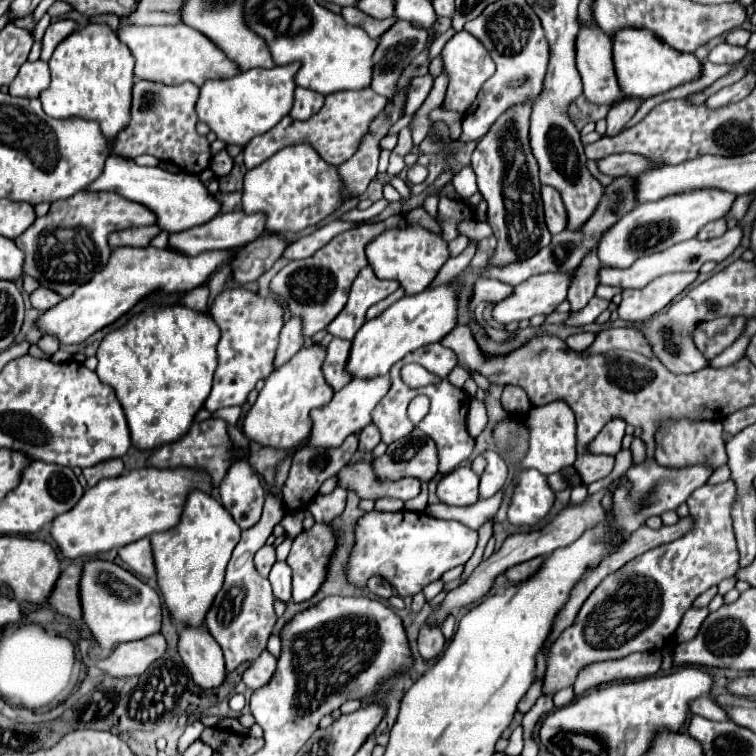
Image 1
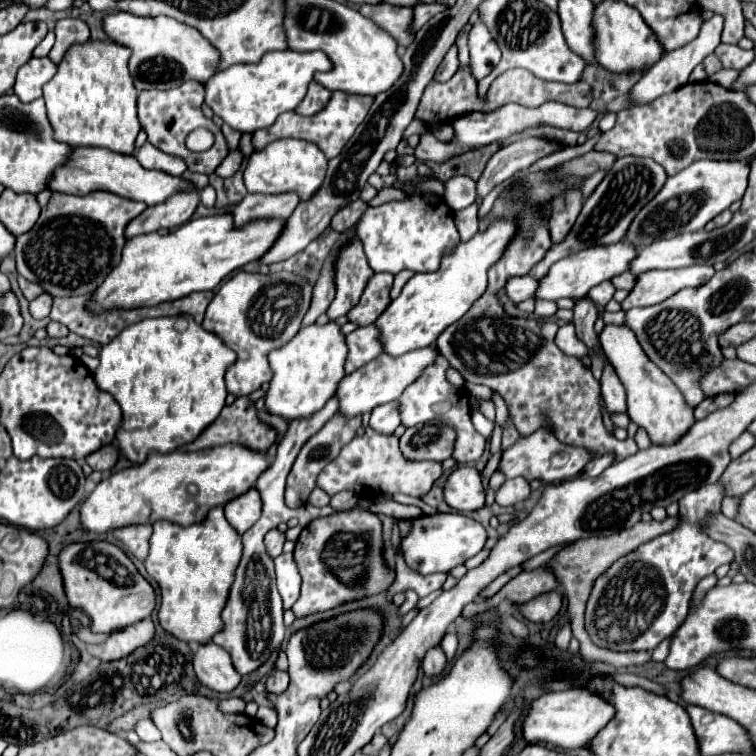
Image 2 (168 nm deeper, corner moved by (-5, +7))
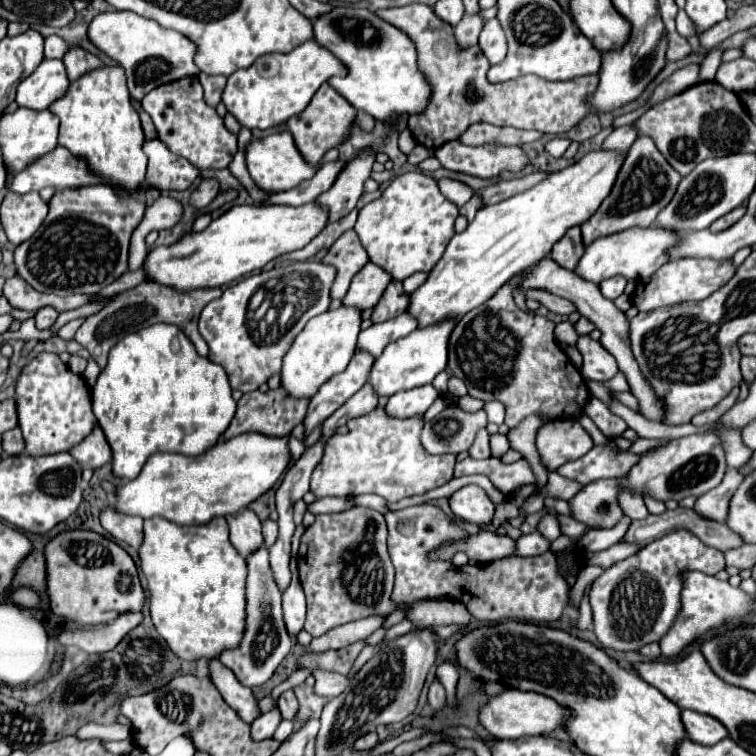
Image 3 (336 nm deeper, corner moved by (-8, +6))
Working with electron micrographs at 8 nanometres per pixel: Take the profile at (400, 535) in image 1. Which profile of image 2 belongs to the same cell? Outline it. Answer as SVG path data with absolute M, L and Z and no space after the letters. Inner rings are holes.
M440 513L434 517L416 519L412 533L402 541L402 551L410 569L418 573L424 573L424 575L438 573L438 571L448 573L456 565L480 553L484 549L486 539L488 539L488 533L478 521L462 513Z

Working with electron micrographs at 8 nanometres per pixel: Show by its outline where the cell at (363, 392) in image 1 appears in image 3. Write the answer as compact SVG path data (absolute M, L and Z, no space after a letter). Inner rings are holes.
M445 320L437 326L413 330L409 336L391 342L379 358L375 358L367 382L373 386L377 396L391 396L399 390L411 390L423 384L431 384L433 378L447 368L447 340L457 320Z

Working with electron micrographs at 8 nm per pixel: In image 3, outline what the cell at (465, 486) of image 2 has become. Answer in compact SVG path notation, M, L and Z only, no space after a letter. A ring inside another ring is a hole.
M475 484L459 488L449 498L449 506L457 518L461 518L465 522L473 522L477 526L489 524L493 520L493 514L495 514L493 502L487 498L485 490L475 486Z

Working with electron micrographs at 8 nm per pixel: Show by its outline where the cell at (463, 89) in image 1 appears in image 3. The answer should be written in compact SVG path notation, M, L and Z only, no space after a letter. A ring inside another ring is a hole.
M493 18L489 20L483 30L481 30L481 36L479 36L479 48L483 50L485 58L489 60L491 66L503 62L507 50L505 50L505 34L501 30L501 24Z

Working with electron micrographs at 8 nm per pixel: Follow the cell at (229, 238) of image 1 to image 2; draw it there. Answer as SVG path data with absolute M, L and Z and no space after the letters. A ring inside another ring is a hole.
M280 193L280 197L268 197L268 195L246 195L242 203L238 203L234 213L234 223L242 227L246 221L252 219L266 219L266 217L278 217L288 219L296 205L300 203L300 197L296 193Z

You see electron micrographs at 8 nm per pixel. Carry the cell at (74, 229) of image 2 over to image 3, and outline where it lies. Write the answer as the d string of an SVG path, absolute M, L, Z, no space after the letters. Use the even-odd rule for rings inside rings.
M97 184L79 190L65 190L55 194L49 202L49 214L39 230L23 244L15 248L15 268L21 278L37 292L49 292L57 296L71 294L97 294L111 282L115 282L123 272L127 272L129 258L129 238L135 226L145 214L145 202L137 196L119 196L111 186Z

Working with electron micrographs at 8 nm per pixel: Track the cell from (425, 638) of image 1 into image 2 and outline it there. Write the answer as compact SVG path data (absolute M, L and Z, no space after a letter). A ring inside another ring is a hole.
M440 647L436 649L430 649L422 661L422 669L428 677L438 677L446 667L446 657L444 657L444 651Z

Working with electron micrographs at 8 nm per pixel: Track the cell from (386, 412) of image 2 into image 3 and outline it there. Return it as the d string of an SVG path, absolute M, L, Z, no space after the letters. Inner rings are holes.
M431 384L413 390L403 390L389 398L385 410L391 418L413 418L427 412L427 408L437 400L437 396L439 392Z

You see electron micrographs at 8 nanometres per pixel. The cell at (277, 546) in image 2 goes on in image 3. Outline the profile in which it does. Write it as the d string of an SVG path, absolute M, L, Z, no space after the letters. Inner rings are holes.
M265 520L263 522L263 540L265 540L265 546L271 548L277 540L277 522L273 520Z

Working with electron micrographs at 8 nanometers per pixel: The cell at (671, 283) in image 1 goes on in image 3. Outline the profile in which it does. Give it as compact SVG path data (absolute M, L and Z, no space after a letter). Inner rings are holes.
M681 258L681 260L673 260L663 264L645 284L637 282L635 294L633 294L633 306L639 312L649 312L661 306L671 306L671 304L679 304L679 302L687 302L687 300L703 300L709 294L713 294L715 290L719 290L731 276L735 274L735 266L731 264L731 260L725 262L715 262L709 258Z

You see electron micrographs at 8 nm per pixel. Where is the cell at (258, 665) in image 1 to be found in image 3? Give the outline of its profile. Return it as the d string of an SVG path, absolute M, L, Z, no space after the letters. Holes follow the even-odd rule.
M287 690L287 692L283 692L281 696L279 696L279 710L281 710L281 714L283 714L283 718L287 718L287 720L293 720L293 716L295 716L295 712L297 712L297 698L295 698L295 694L293 694L293 690Z

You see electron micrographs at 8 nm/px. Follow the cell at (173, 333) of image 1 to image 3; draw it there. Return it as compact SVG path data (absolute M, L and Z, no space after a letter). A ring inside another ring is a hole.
M171 324L141 328L119 340L111 348L109 362L101 370L91 396L93 414L113 450L113 474L129 480L141 472L147 458L155 452L177 452L185 456L203 454L219 442L237 406L231 398L231 386L223 366L211 362L207 356L199 356L195 346L191 346L191 340Z

